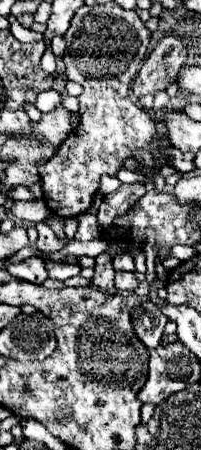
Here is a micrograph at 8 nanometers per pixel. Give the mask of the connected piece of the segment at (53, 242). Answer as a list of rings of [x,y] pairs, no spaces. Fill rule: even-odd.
[[[39,223],[35,225],[37,227],[37,233],[39,233],[39,239],[37,239],[37,247],[41,253],[49,255],[49,253],[57,253],[63,249],[63,243],[55,237],[55,233],[45,225],[45,223]]]

